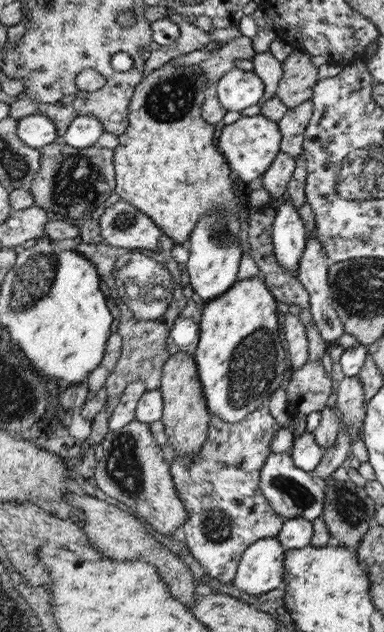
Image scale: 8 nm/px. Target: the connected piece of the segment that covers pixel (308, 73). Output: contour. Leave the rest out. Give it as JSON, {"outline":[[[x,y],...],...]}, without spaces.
{"outline":[[[292,50],[285,61],[281,62],[283,74],[278,80],[275,96],[287,109],[312,97],[317,67],[310,62],[310,58],[308,53]]]}

